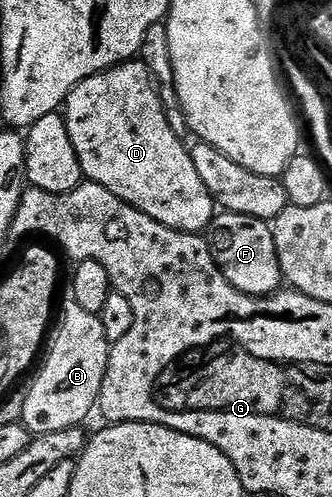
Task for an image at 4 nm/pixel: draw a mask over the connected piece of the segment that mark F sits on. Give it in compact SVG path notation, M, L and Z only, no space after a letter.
M222 211L210 222L204 236L216 267L220 267L224 279L228 279L228 283L232 283L232 287L236 291L246 297L265 299L283 288L284 278L282 276L282 268L278 262L278 256L276 255L276 243L274 242L274 231L271 222L261 221L248 215Z

